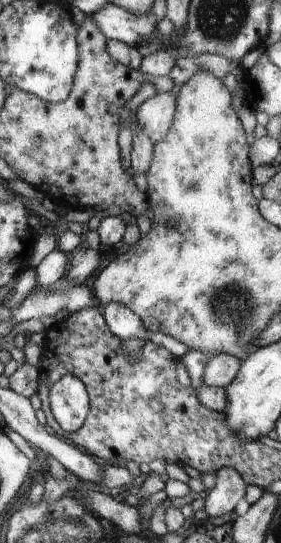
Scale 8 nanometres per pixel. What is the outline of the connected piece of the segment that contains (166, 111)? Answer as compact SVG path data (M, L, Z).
M157 92L144 101L137 110L138 122L144 136L152 144L162 142L173 126L176 116L177 96L169 92Z

